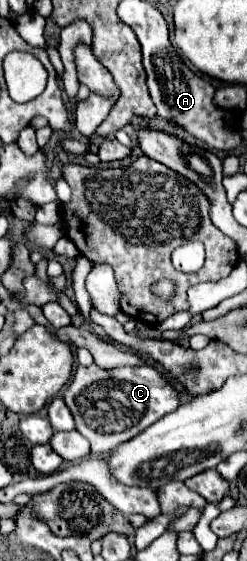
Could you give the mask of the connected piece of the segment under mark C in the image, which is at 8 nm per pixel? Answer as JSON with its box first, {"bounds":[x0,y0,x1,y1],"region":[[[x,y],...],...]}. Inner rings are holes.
{"bounds":[64,365,180,453],"region":[[[78,365],[74,379],[64,391],[64,401],[76,419],[76,429],[90,441],[92,453],[110,453],[120,443],[136,437],[140,431],[162,419],[166,413],[178,409],[180,393],[160,375],[154,367],[116,367],[116,369],[102,369],[98,365],[82,367]]]}

